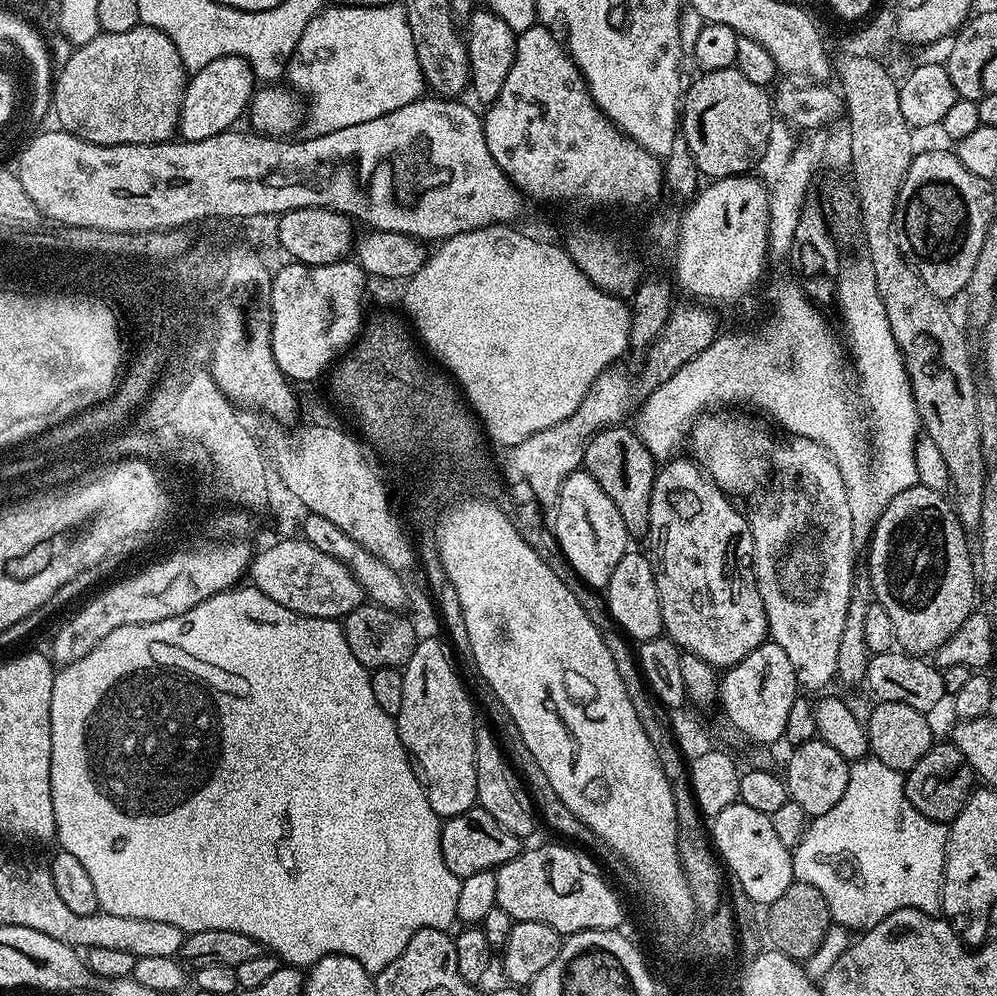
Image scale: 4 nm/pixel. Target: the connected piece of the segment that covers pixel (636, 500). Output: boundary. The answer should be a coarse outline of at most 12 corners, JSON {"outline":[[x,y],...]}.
{"outline":[[635,431],[595,432],[582,468],[610,494],[629,537],[648,529],[658,468]]}

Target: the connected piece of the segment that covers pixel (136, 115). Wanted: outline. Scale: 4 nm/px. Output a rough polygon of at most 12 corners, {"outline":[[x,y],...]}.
{"outline":[[149,25],[77,47],[52,89],[91,144],[177,135],[186,69]]}

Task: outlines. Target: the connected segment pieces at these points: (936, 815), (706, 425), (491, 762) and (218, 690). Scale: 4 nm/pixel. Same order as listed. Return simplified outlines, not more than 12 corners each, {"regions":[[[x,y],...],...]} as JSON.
{"regions":[[[951,742],[904,776],[906,798],[927,820],[951,825],[974,773]],[[701,418],[691,455],[722,491],[770,476],[767,426]],[[476,729],[479,807],[527,838],[536,805],[497,733]],[[237,586],[56,672],[103,911],[380,972],[457,923],[339,619]]]}

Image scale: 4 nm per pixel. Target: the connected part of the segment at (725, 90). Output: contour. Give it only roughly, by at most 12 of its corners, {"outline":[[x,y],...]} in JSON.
{"outline":[[735,66],[682,96],[701,177],[743,176],[764,156],[774,100]]}

